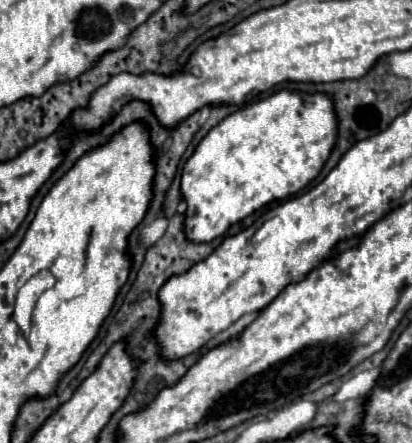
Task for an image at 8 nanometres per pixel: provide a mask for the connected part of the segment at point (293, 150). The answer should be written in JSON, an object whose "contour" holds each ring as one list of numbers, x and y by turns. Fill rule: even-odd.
{"contour":[[280,90,266,100,244,106,226,116,214,126,196,146,192,158,182,170,182,194,188,202,186,236,192,242,210,242,222,236,234,222,250,216,254,210,272,200,290,198,308,186,322,170,324,162,338,138,338,116,334,116,334,100,322,92,304,94,294,90]]}

